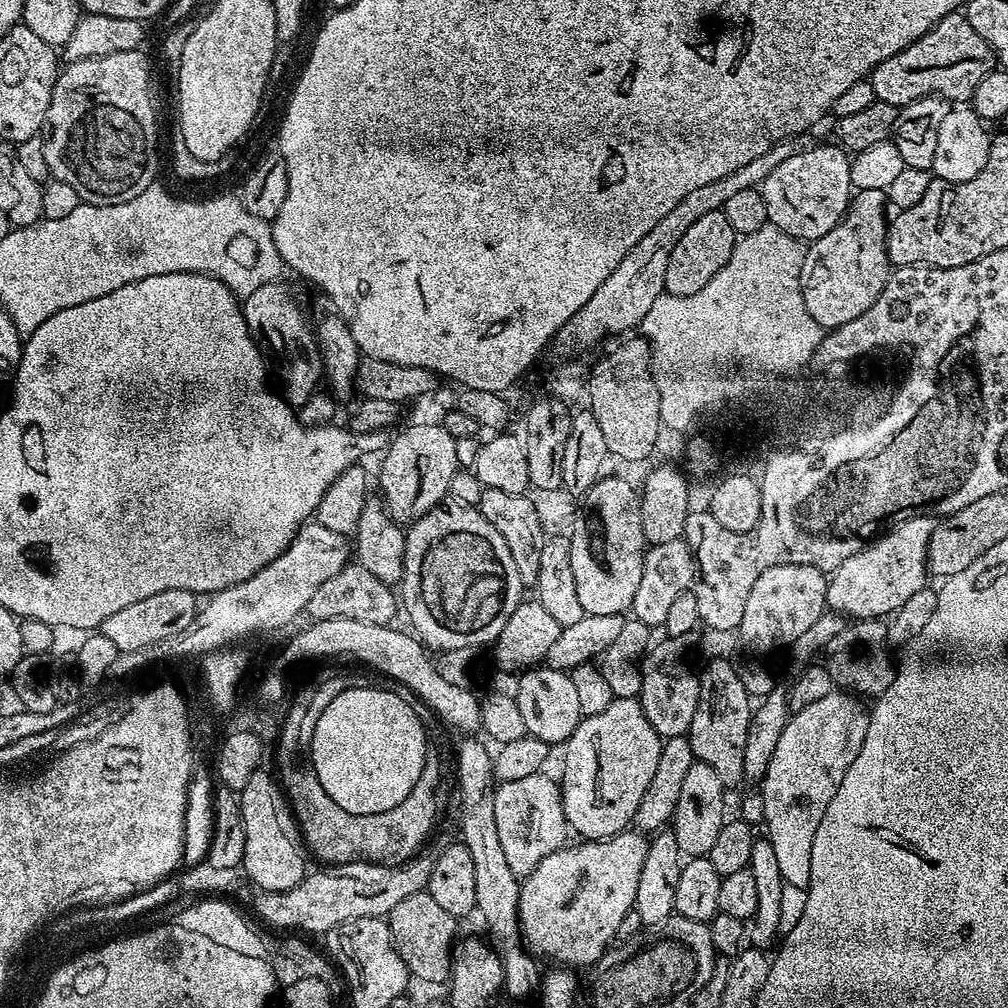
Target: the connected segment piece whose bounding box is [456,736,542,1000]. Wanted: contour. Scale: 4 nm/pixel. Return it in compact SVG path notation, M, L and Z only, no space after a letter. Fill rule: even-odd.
M474 736L463 737L458 746L456 764L458 766L458 786L460 788L460 836L461 843L467 846L473 857L474 879L476 879L475 904L478 916L482 916L491 936L490 946L503 966L503 991L514 1000L524 1000L539 989L542 972L539 972L535 957L528 952L523 943L523 932L520 931L520 880L507 865L506 854L503 853L502 842L499 841L498 824L494 817L493 794L495 792L492 774L491 751Z

